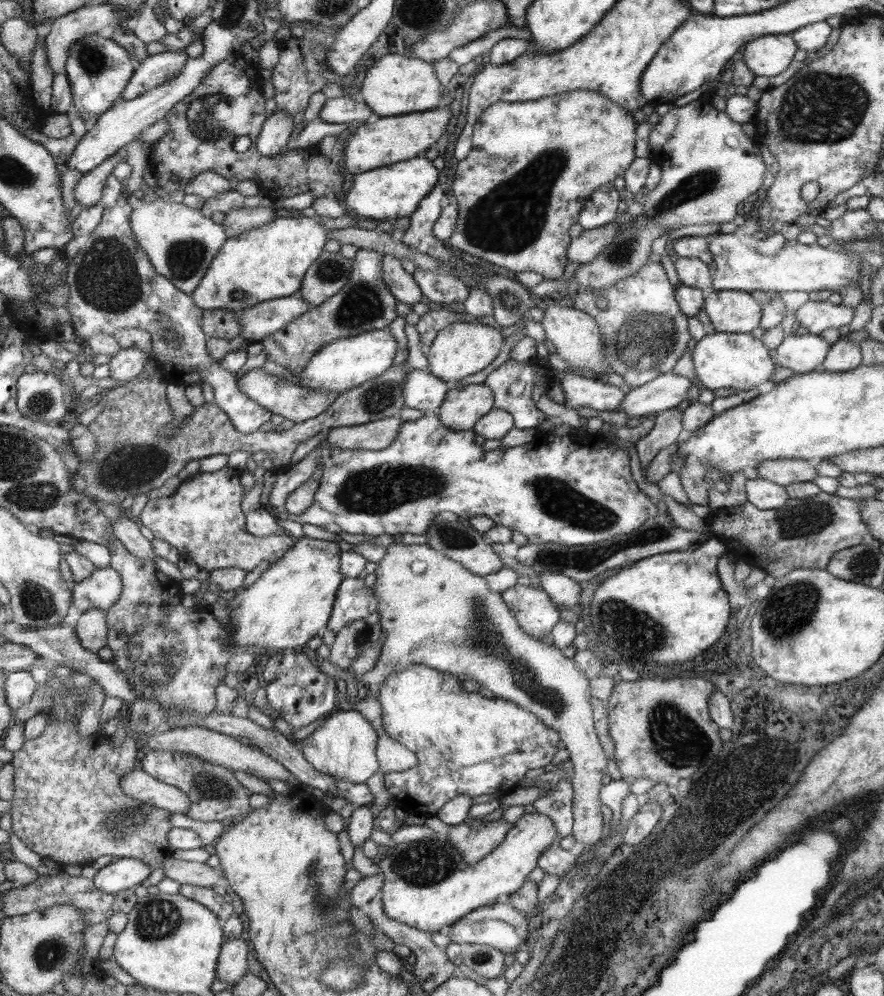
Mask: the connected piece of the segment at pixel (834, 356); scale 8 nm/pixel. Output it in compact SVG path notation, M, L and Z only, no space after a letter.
M839 339L827 353L822 369L830 373L849 372L862 365L860 342Z

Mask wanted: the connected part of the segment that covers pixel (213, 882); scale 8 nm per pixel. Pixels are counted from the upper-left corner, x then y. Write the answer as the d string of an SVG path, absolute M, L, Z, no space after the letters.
M171 855L164 860L161 868L164 869L166 877L171 877L181 885L192 884L208 888L214 888L218 884L226 885L226 879L216 874L206 863L177 860Z

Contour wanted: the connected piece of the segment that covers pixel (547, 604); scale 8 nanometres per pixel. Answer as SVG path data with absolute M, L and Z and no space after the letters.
M516 583L502 595L511 611L515 613L516 620L523 627L523 632L536 640L542 641L542 638L561 620L555 601L544 589L533 584Z

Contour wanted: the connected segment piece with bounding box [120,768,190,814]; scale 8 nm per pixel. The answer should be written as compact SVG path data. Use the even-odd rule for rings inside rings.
M141 768L124 775L120 787L128 796L171 813L186 814L190 806L190 797L186 791L156 780Z

